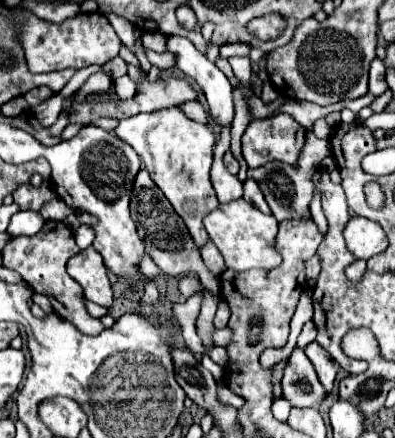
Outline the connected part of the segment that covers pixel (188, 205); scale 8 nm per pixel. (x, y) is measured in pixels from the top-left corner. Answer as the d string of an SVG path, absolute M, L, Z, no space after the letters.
M168 107L124 119L116 127L116 135L136 149L152 181L162 189L176 213L184 219L198 247L202 247L208 241L202 219L218 207L218 199L210 183L210 167L214 161L216 143L216 133L212 127L188 119L180 107Z

